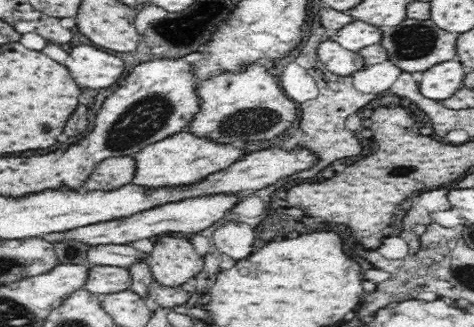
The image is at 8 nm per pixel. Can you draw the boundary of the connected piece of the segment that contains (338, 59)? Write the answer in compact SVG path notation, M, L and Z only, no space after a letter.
M333 40L322 41L316 50L318 58L326 68L337 76L351 76L367 66L359 52L349 51Z

